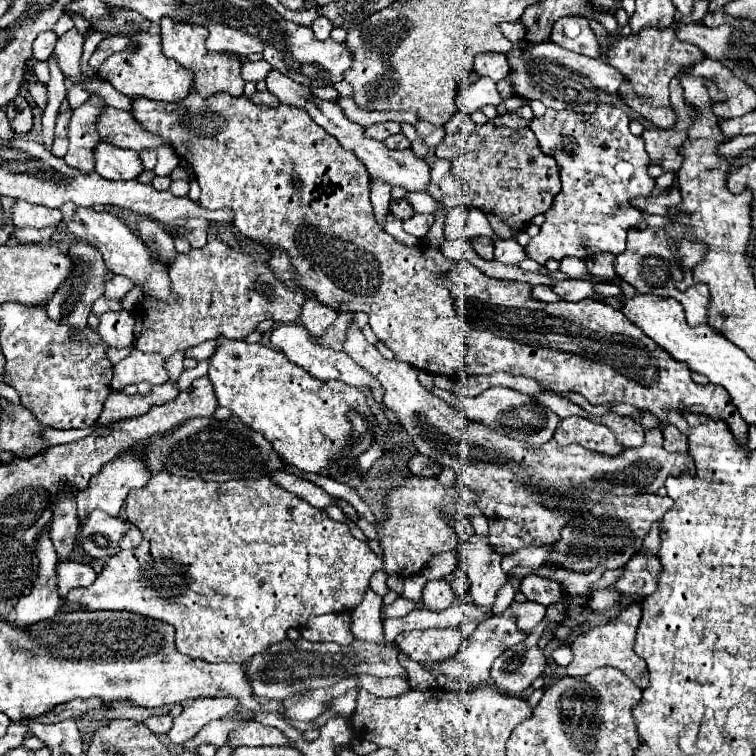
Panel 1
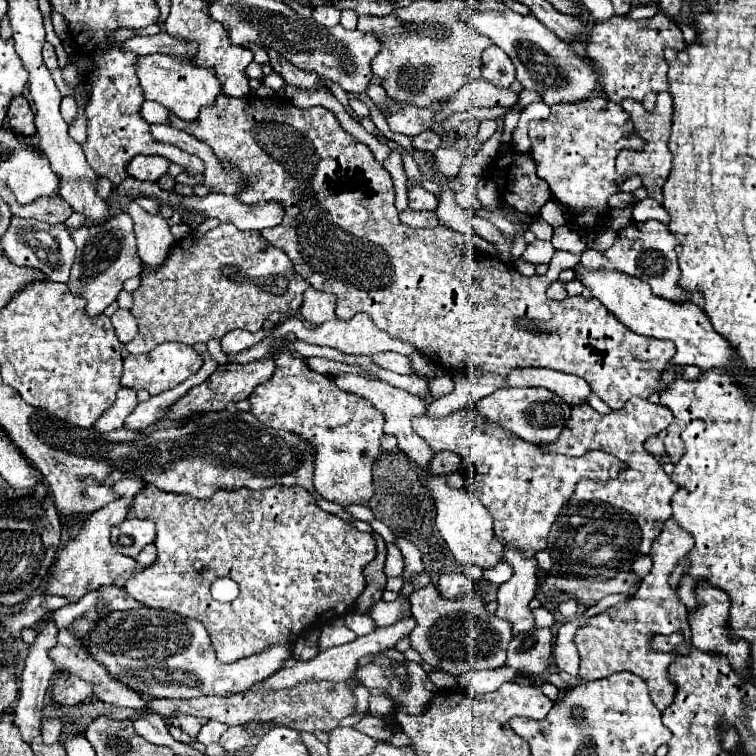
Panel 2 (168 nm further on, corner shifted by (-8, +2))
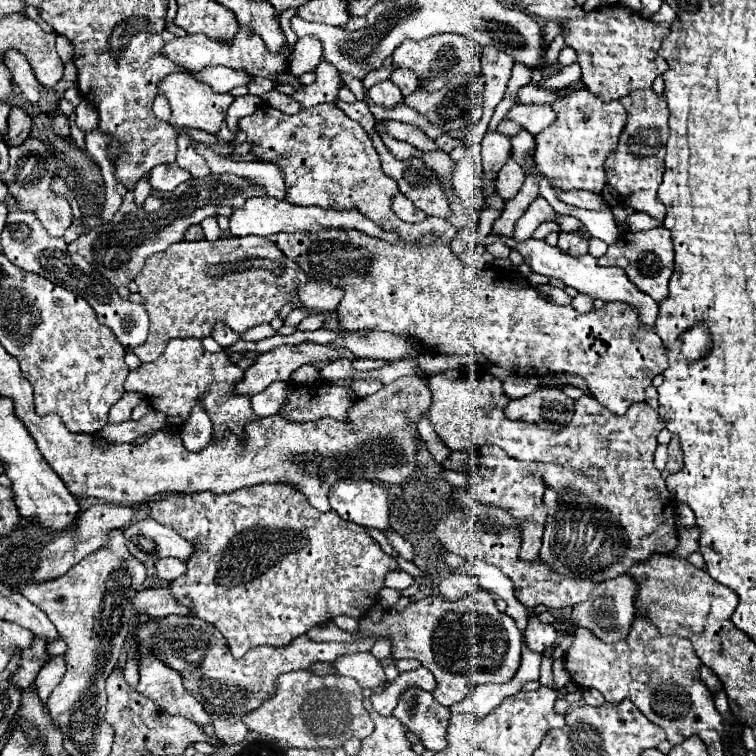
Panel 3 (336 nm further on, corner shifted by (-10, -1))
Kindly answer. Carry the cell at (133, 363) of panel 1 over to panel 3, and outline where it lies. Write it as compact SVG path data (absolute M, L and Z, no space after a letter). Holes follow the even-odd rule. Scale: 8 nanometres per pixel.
M170 340L166 344L164 354L148 364L140 364L136 370L130 370L126 378L126 392L140 392L146 396L154 410L160 410L168 416L168 424L178 428L190 416L190 410L198 396L204 394L202 406L206 408L212 424L214 436L220 438L226 430L236 432L240 436L246 422L256 420L258 416L252 412L250 396L232 396L232 388L236 380L242 378L242 370L228 360L224 352L210 354L202 348L200 340Z

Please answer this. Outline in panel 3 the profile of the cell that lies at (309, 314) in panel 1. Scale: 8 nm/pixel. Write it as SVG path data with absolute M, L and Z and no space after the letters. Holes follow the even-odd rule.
M308 280L306 284L302 284L298 288L298 300L302 304L302 308L310 310L310 312L334 312L336 306L342 300L342 290L334 288L326 282L316 282L316 280Z

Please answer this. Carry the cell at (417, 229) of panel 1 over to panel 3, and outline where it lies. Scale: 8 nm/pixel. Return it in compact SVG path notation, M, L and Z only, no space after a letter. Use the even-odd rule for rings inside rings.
M398 194L392 202L392 210L394 214L404 220L404 222L422 222L428 218L428 214L424 214L420 208L416 208L404 194Z

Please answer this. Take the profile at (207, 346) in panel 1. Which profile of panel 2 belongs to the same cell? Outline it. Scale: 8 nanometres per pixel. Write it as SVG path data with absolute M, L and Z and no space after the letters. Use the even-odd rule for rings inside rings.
M276 323L272 329L260 329L256 333L250 333L250 331L230 331L222 337L222 351L224 353L238 353L238 351L244 351L244 349L250 349L252 345L260 343L262 339L270 337L276 329L278 329L280 323Z

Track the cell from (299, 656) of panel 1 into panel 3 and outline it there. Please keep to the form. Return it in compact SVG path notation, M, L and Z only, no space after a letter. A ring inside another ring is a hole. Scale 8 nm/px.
M408 688L400 696L400 704L394 708L394 716L416 736L422 744L434 752L446 748L446 726L450 710L434 700L434 696L422 688Z

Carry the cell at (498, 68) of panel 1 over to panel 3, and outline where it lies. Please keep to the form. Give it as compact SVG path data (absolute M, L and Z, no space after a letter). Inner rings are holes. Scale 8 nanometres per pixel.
M486 46L482 52L482 74L484 74L484 116L482 120L474 126L474 130L470 132L470 136L474 136L474 140L482 140L482 136L486 134L488 122L494 114L494 108L498 106L498 102L504 98L504 92L508 88L508 80L510 80L510 72L512 72L512 58L504 52L500 52L494 46Z

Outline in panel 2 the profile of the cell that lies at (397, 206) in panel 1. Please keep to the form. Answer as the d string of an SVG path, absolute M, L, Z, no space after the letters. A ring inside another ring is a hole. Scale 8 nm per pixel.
M418 185L418 187L408 189L408 205L410 205L410 209L434 211L438 207L438 197Z

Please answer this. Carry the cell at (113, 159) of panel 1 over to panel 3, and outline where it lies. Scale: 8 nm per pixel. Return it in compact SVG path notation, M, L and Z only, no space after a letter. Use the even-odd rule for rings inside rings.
M160 164L156 168L150 170L150 176L148 176L148 184L154 188L154 190L160 190L160 192L170 192L174 190L178 184L190 180L192 176L182 170L178 164Z

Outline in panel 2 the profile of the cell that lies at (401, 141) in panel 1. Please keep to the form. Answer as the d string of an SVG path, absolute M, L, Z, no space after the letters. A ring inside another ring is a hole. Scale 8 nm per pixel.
M428 129L428 131L424 131L424 133L416 135L416 137L412 137L412 147L420 149L420 151L430 151L432 153L440 145L442 145L442 137L436 131L432 131L432 129Z

